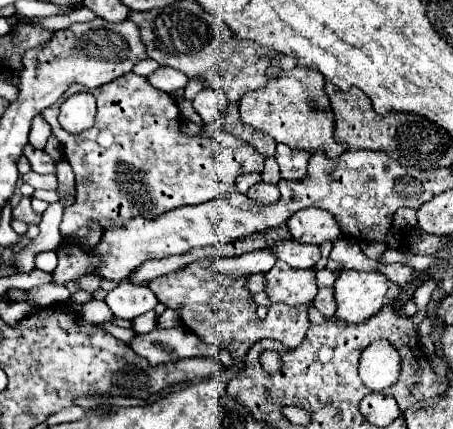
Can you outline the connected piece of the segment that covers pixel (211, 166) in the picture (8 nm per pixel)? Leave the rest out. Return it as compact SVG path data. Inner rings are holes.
M133 72L95 90L75 84L41 114L61 140L63 154L75 172L77 200L63 210L63 238L73 236L79 228L87 226L89 220L99 220L101 226L123 224L135 216L155 218L171 208L203 204L231 194L235 190L235 178L241 174L241 160L247 160L247 172L263 170L263 156L257 154L251 144L229 132L215 134L211 140L181 134L177 104L163 90L153 88L145 76ZM83 90L91 92L97 100L95 124L81 134L71 134L63 130L57 120L59 106L69 94Z

